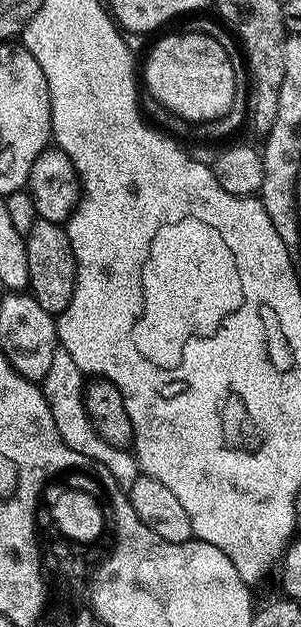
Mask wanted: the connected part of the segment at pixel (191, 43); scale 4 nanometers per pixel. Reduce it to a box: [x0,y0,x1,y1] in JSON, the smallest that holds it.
[143,33,235,124]

